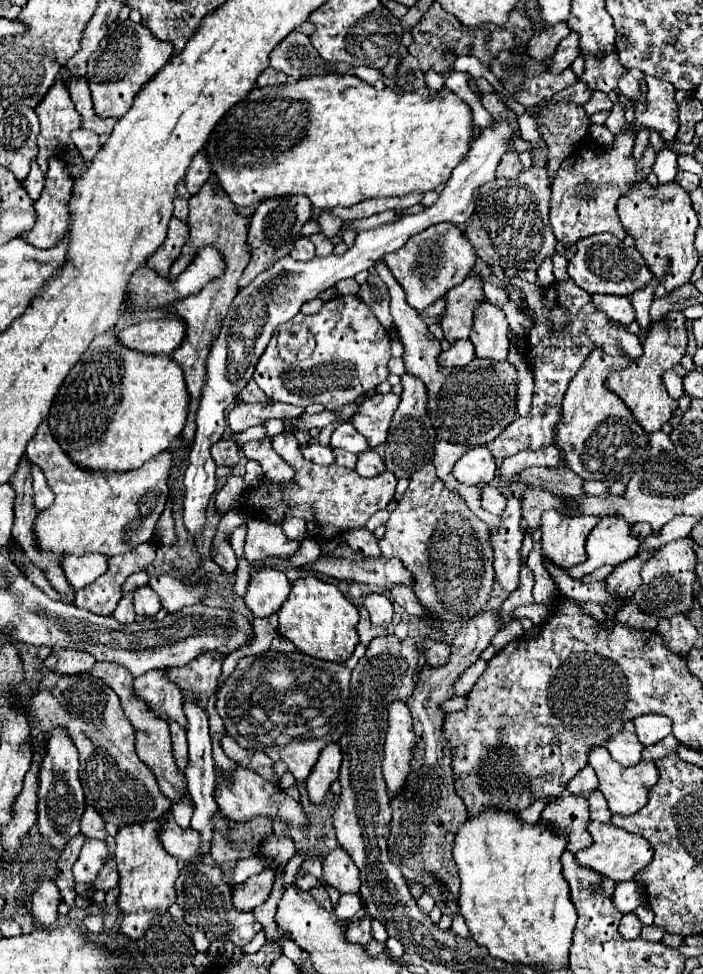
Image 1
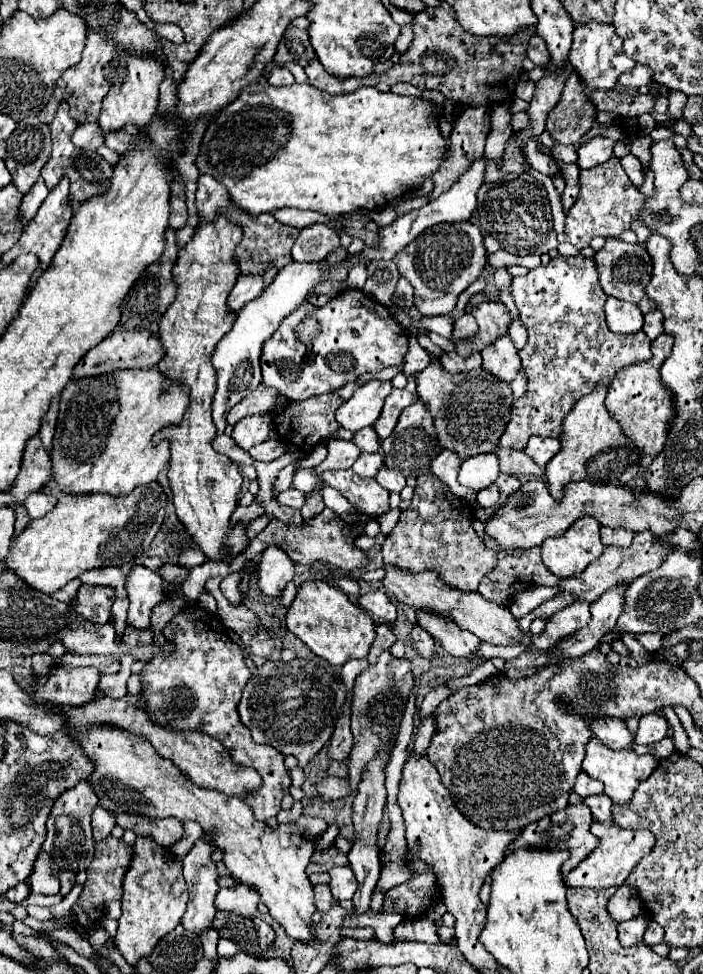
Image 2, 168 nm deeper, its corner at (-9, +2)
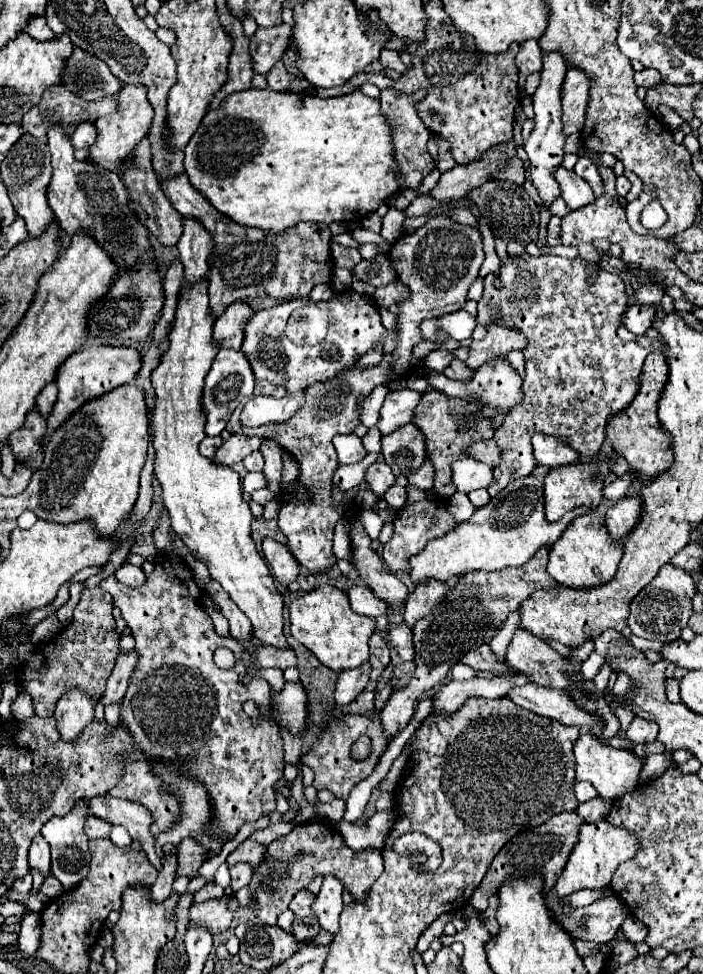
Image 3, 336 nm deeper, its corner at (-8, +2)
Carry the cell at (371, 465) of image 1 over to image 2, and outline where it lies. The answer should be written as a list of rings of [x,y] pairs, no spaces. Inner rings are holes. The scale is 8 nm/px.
[[[383,467],[375,479],[389,493],[399,493],[405,487],[405,477],[393,469],[387,469],[387,467]]]

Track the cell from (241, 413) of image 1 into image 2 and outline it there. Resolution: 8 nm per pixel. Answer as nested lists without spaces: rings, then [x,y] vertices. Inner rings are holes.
[[[255,415],[255,417],[245,417],[241,419],[235,429],[233,429],[233,441],[249,451],[253,445],[259,445],[263,443],[267,437],[269,437],[269,431],[271,431],[271,417],[267,415]]]

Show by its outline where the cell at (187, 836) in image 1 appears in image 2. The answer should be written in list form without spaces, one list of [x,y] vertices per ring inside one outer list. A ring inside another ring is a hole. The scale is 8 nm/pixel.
[[[117,813],[115,819],[117,819],[119,827],[131,829],[143,837],[151,837],[161,847],[169,847],[183,837],[183,825],[181,825],[181,821],[175,821],[173,817],[151,819],[151,817],[143,817],[143,815]]]

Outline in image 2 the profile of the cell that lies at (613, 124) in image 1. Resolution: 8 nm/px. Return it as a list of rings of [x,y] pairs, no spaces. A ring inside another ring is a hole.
[[[595,137],[593,141],[589,141],[587,145],[581,145],[577,149],[577,155],[579,155],[577,165],[581,169],[591,169],[591,167],[605,163],[607,159],[613,157],[613,145],[615,145],[615,141],[611,141],[611,139]]]

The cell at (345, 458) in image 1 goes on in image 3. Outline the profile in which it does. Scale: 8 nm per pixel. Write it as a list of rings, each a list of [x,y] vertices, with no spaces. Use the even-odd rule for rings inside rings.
[[[376,461],[366,469],[366,483],[374,489],[374,493],[378,493],[380,497],[384,495],[384,491],[396,481],[394,473],[390,471],[390,467],[384,461]]]

